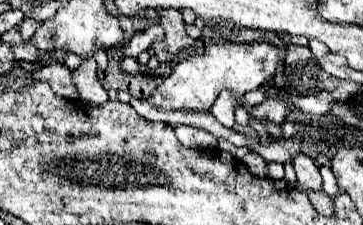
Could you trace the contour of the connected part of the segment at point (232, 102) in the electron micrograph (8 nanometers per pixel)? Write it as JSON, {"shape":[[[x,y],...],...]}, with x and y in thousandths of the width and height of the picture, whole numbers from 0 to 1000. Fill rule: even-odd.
{"shape":[[[609,409],[609,427],[592,444],[581,507],[614,551],[614,560],[642,560],[647,551],[647,471],[653,471],[653,427],[636,409]]]}

